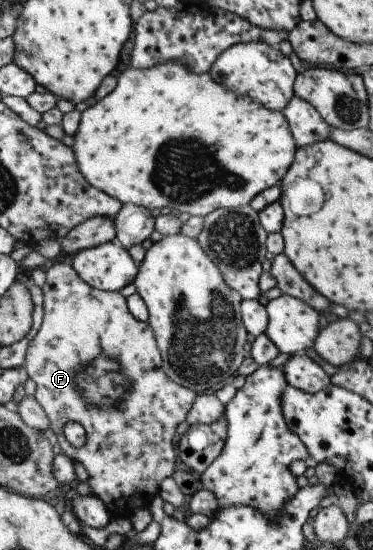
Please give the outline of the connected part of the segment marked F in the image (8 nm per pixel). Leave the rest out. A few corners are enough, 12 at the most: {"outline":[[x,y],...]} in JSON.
{"outline":[[48,269],[25,368],[107,507],[173,477],[198,393],[123,293]]}

